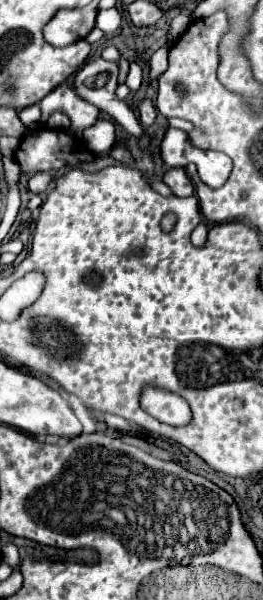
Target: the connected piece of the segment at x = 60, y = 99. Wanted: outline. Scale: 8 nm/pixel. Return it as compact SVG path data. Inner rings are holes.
M65 81L59 87L55 87L39 105L43 109L43 121L39 121L41 125L45 125L47 117L53 111L67 113L69 119L71 119L71 127L67 129L67 135L69 137L75 137L75 139L81 139L83 137L83 131L87 127L95 125L97 119L99 119L99 109L95 105L87 103L85 99L81 99L75 93L71 81Z

